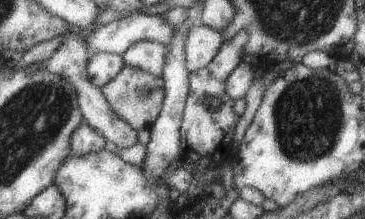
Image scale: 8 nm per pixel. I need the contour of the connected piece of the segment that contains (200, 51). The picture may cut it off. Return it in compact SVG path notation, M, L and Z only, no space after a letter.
M196 25L190 28L186 38L186 66L188 71L205 68L218 54L225 38L221 31L207 25Z

